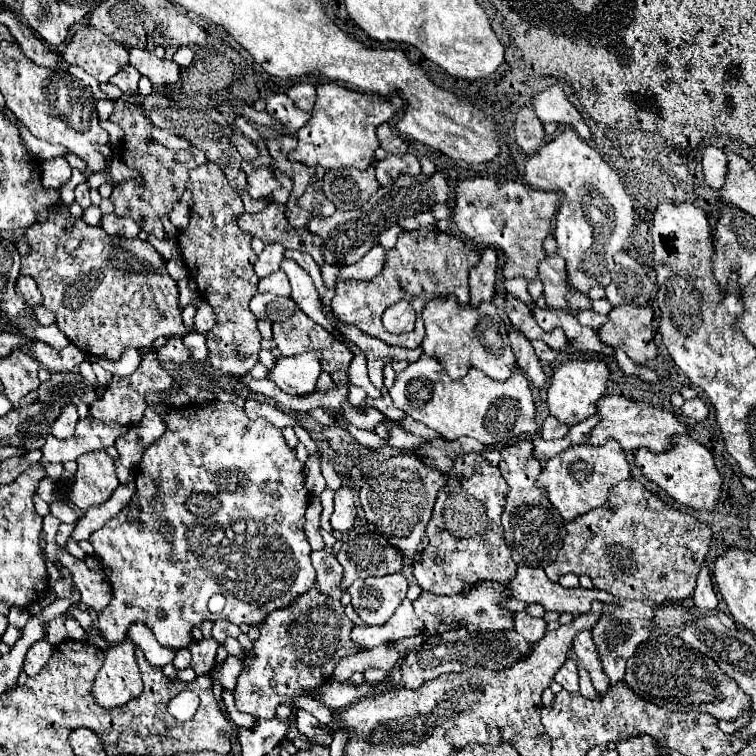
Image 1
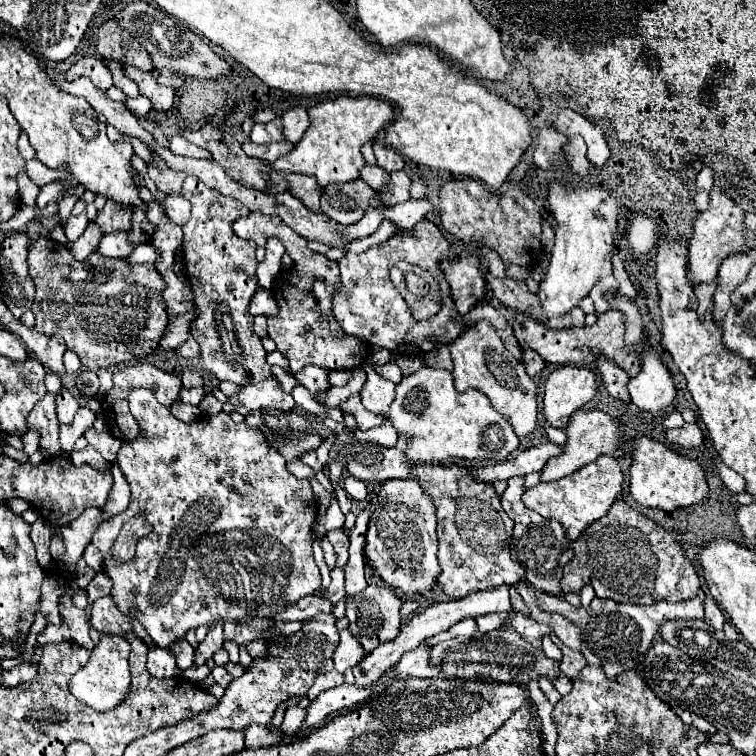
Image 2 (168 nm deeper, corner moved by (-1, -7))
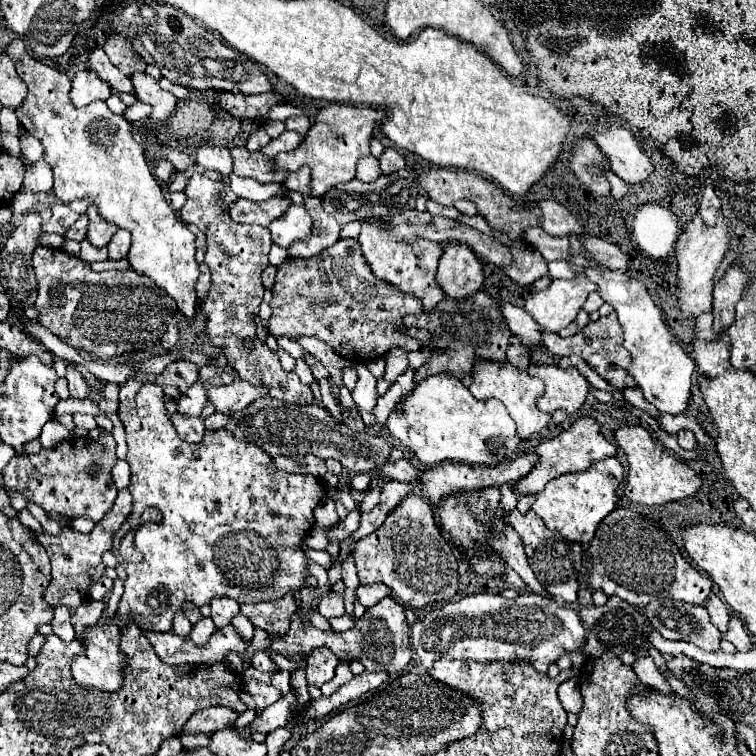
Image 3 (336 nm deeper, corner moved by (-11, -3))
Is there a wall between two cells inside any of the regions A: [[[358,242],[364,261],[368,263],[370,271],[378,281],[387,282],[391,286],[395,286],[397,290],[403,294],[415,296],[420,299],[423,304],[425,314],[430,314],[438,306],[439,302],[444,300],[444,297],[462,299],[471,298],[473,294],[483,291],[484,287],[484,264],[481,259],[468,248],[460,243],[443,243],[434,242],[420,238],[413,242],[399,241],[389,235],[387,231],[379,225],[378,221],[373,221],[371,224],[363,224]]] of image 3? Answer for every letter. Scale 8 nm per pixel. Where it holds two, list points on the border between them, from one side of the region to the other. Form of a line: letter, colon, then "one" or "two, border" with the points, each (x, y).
A: two, border (445, 245), (437, 262), (435, 278), (437, 284), (447, 296)

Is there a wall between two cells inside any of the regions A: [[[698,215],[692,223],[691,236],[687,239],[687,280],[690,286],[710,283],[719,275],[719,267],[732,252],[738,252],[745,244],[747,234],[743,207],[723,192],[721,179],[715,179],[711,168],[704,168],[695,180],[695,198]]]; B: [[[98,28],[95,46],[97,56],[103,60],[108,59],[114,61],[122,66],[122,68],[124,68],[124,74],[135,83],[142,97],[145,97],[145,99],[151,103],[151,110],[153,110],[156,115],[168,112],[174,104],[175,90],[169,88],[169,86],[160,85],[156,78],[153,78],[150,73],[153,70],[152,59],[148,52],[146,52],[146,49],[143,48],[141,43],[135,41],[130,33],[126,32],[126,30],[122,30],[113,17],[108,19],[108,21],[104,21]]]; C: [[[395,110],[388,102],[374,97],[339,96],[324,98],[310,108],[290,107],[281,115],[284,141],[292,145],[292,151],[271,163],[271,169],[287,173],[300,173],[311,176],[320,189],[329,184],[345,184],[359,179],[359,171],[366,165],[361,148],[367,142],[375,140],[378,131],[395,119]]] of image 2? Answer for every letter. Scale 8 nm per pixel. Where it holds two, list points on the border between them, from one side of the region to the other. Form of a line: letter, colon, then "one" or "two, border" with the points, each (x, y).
A: two, border (714, 178), (708, 193), (707, 207), (698, 213)
B: two, border (124, 69), (128, 65), (133, 65), (142, 71), (149, 72)
C: two, border (307, 108), (309, 123), (299, 140), (292, 147)

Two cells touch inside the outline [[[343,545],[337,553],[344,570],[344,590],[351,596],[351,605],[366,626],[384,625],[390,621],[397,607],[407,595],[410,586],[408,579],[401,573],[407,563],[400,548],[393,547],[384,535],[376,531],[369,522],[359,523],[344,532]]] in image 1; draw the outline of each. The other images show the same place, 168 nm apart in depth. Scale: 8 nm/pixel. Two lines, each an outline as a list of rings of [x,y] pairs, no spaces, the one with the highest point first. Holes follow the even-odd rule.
[[[369,522],[359,523],[355,527],[351,527],[344,532],[343,545],[337,553],[337,560],[342,562],[342,570],[344,570],[344,590],[355,583],[358,579],[365,579],[368,577],[383,577],[390,573],[399,573],[403,566],[407,563],[406,557],[401,554],[400,548],[393,547],[384,535],[376,531],[374,526],[370,526]]]
[[[399,573],[358,579],[347,590],[351,605],[366,626],[384,625],[407,595],[408,579]]]

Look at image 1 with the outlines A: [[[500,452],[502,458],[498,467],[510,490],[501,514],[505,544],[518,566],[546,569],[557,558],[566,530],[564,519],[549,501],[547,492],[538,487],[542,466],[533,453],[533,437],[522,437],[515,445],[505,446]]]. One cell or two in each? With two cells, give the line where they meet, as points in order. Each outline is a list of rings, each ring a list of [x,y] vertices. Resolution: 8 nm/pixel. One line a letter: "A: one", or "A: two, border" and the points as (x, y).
A: one

